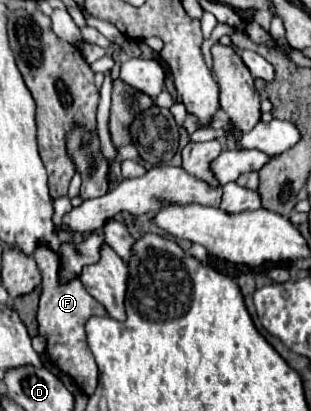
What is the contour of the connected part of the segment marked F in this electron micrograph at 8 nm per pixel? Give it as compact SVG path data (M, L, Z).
M38 249L34 253L34 261L38 263L38 269L42 273L42 295L40 295L40 309L38 309L38 327L40 335L46 339L46 353L50 361L64 373L74 379L74 383L82 389L82 393L92 395L98 387L98 367L94 363L94 357L86 345L84 325L92 315L106 315L104 305L100 305L82 285L82 281L70 279L66 283L60 281L60 259L56 253L50 253L50 249Z

